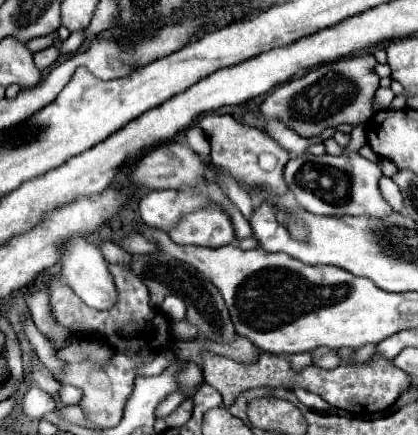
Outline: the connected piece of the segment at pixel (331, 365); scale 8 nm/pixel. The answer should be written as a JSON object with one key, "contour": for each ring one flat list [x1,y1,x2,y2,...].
{"contour":[[319,347,311,355,313,355,313,365,317,365,321,369,335,369,341,363,337,353,329,347]]}

